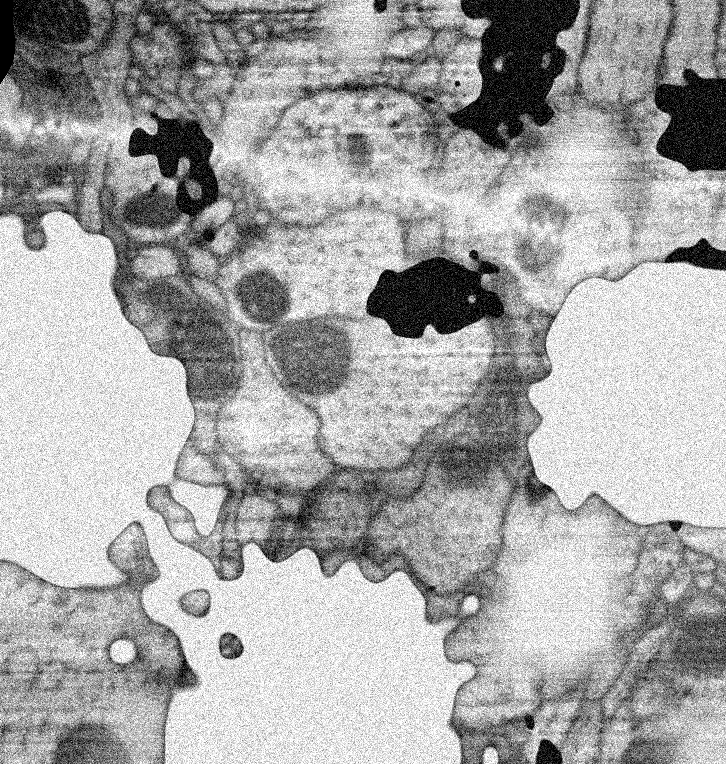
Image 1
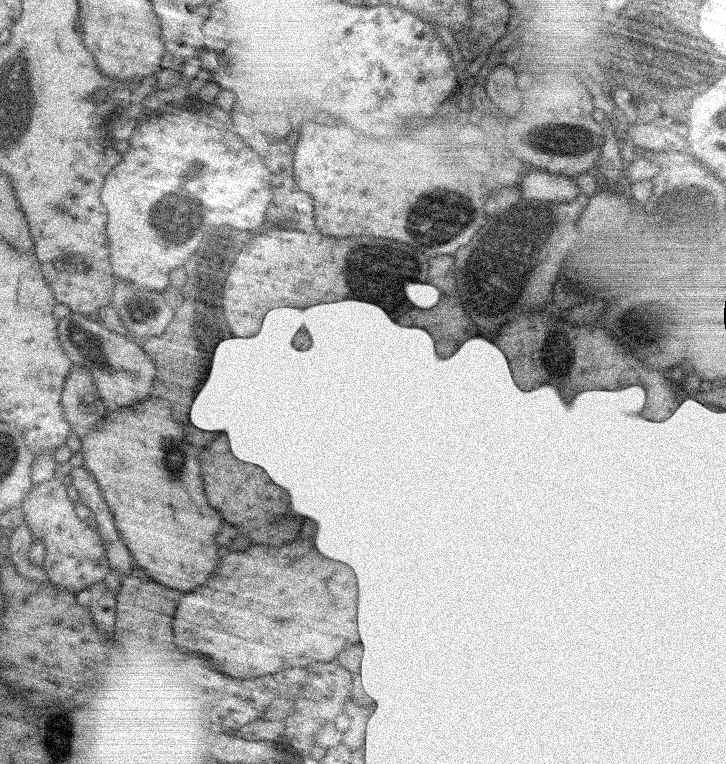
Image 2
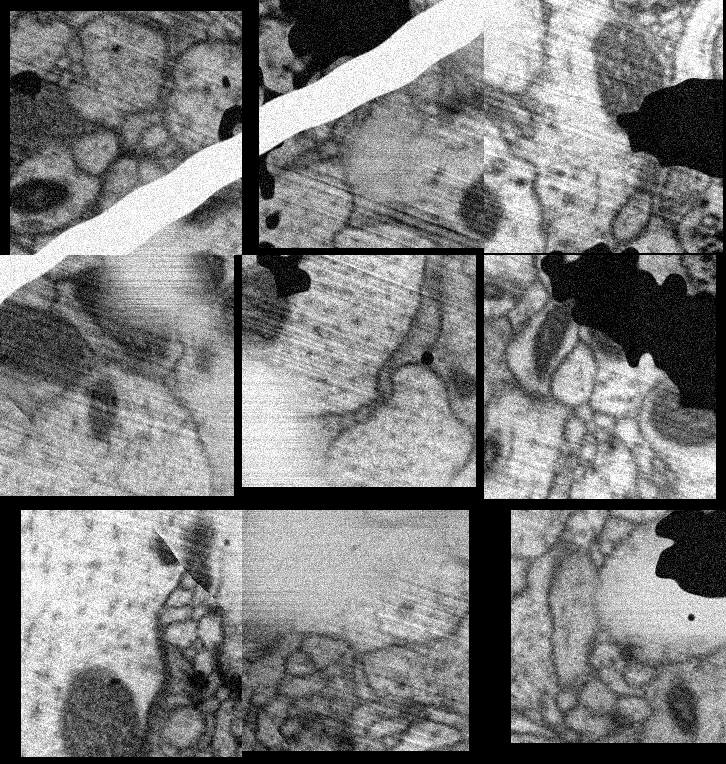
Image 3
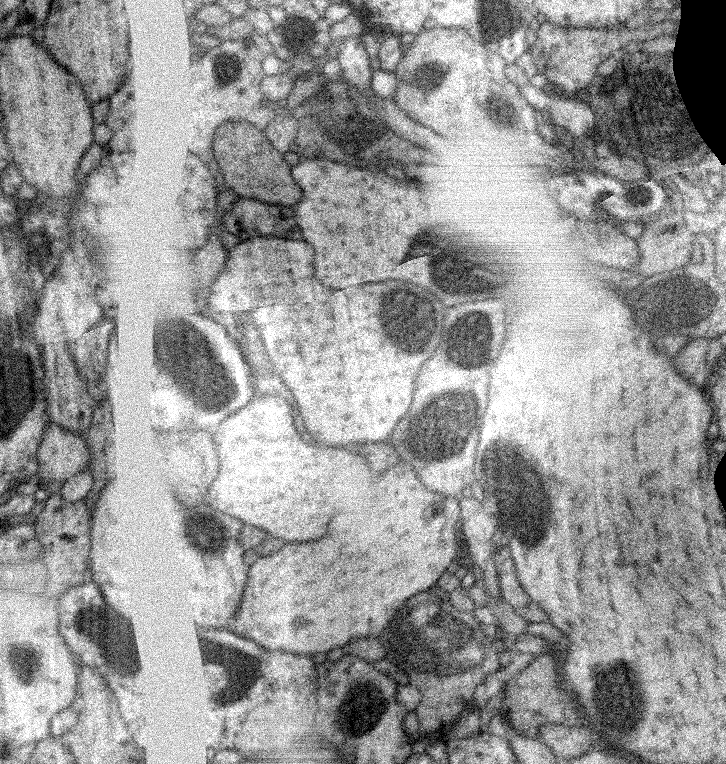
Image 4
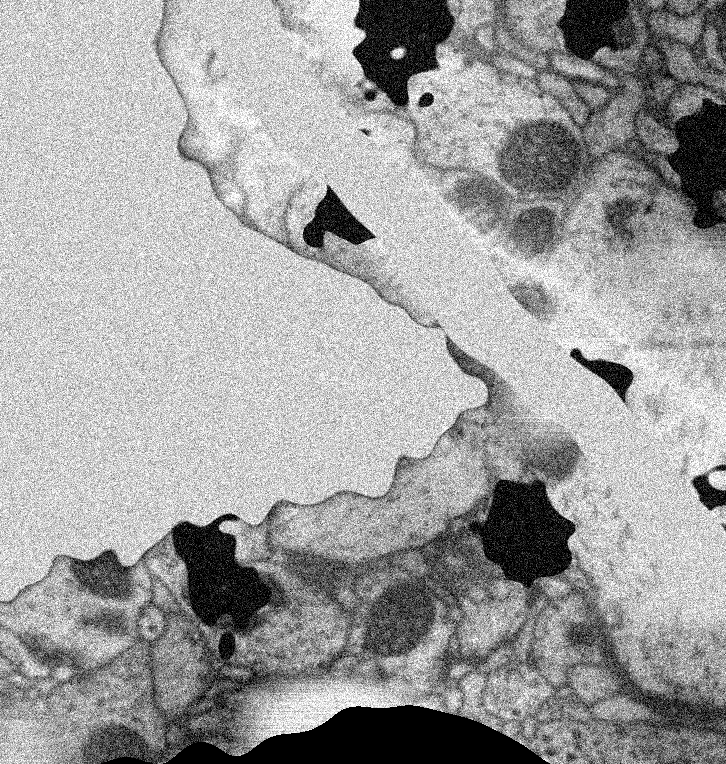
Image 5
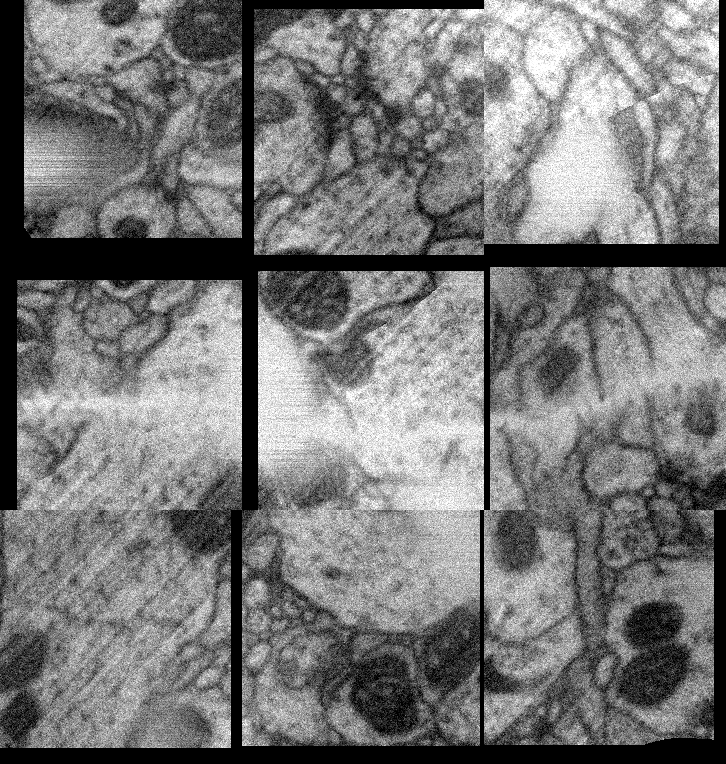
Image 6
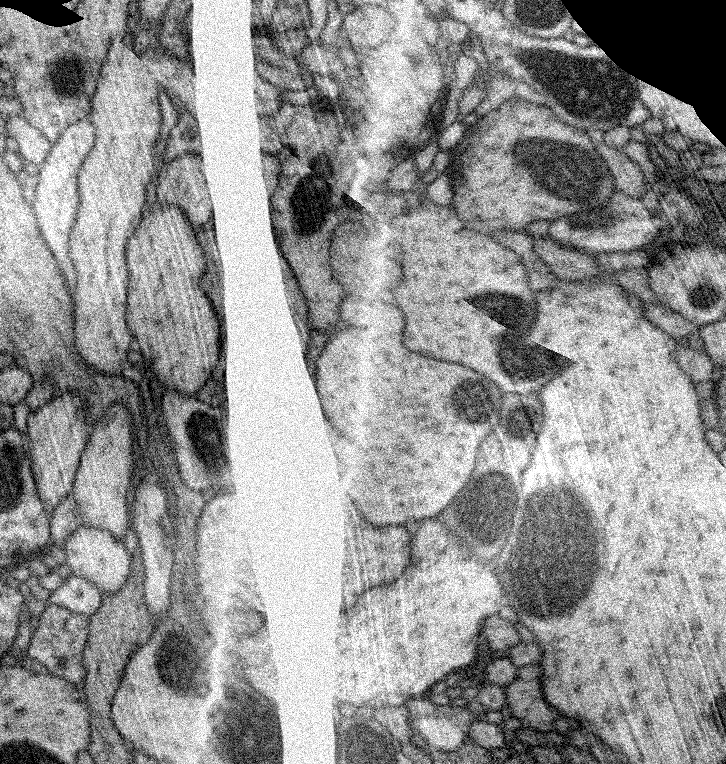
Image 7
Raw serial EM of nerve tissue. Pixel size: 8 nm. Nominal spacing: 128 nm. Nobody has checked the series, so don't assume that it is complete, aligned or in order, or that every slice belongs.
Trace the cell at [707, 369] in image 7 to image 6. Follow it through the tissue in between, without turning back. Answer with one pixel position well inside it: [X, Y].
[136, 341]

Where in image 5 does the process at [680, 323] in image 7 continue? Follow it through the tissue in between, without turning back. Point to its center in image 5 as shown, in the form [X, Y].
[652, 133]

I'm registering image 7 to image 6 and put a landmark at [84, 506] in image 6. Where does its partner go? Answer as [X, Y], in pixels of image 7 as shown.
[710, 541]

